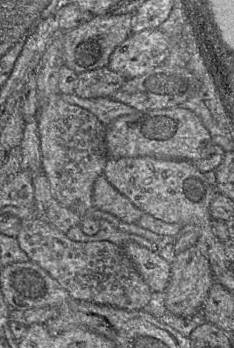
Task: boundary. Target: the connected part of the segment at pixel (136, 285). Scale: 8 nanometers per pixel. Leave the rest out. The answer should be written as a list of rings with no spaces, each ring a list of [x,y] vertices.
[[[39,217],[21,220],[21,228],[16,237],[29,260],[39,264],[75,299],[126,310],[141,310],[151,299],[152,290],[125,253],[123,246],[108,240],[71,240],[66,233]]]

